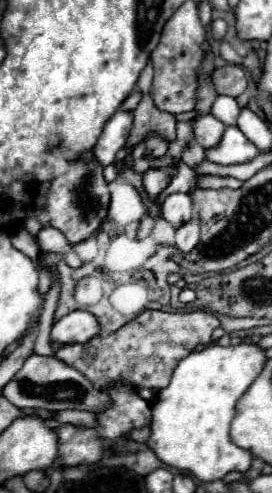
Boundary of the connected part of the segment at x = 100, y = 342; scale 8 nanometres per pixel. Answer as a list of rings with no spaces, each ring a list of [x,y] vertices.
[[[144,311],[128,325],[114,333],[100,335],[88,343],[60,345],[54,357],[72,365],[96,389],[102,389],[110,381],[124,381],[136,387],[164,389],[170,383],[172,371],[182,357],[192,353],[198,345],[210,345],[214,329],[220,321],[214,313],[192,311],[192,313],[168,313],[168,311]]]

